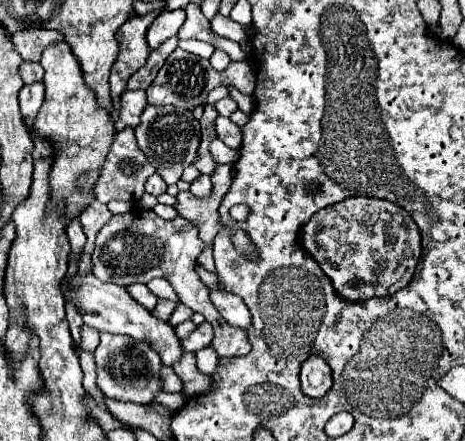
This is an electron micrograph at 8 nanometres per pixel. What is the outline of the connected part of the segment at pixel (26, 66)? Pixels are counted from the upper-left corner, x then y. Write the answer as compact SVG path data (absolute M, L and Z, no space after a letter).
M21 61L19 75L21 75L23 83L35 83L35 81L43 79L43 67L37 61Z

